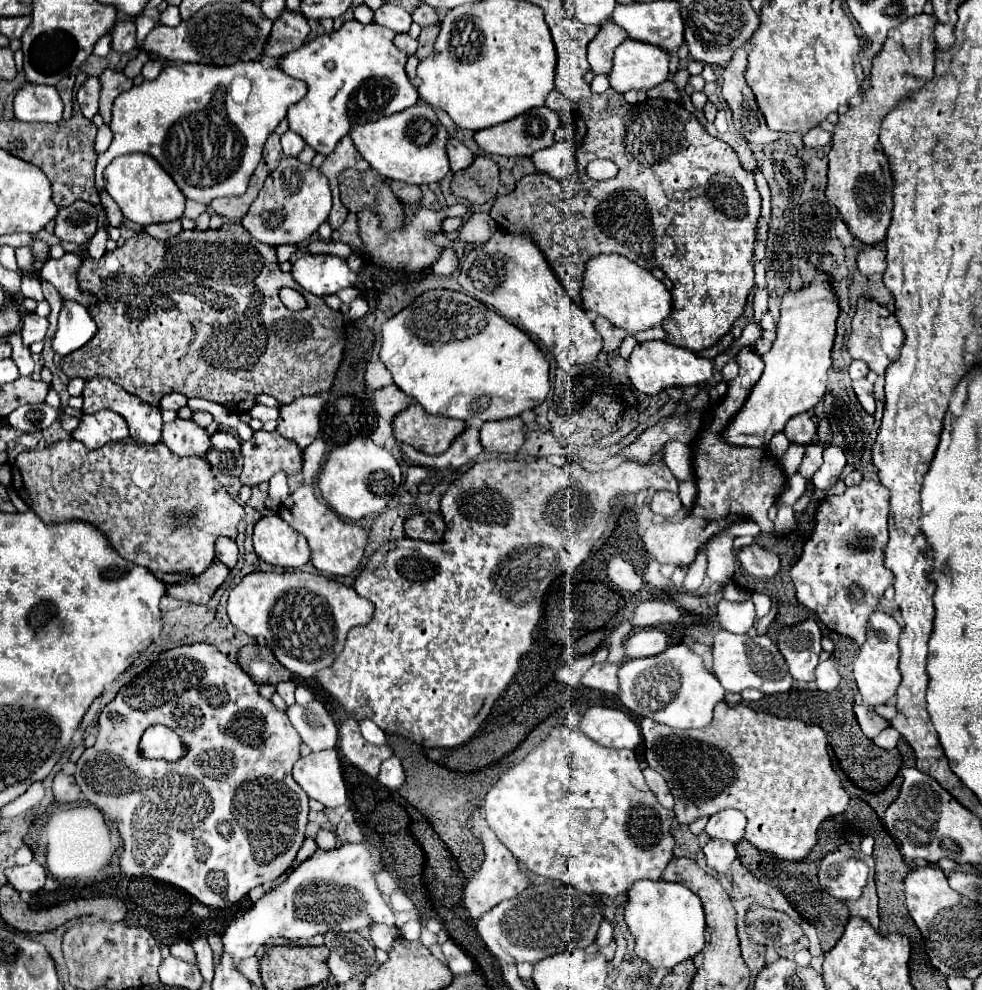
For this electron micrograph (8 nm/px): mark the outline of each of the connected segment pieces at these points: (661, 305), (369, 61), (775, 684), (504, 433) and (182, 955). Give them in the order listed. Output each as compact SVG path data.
M596 255L586 261L584 279L582 279L582 307L600 317L606 317L612 325L626 329L630 335L636 335L638 331L658 327L670 315L672 297L670 297L670 291L664 287L664 283L658 281L648 269L628 261L622 255Z
M356 19L346 21L338 31L324 33L310 43L304 43L300 49L294 49L286 53L284 57L278 59L278 67L300 81L306 81L308 93L302 99L302 103L296 103L288 109L288 127L298 133L306 145L310 145L316 153L330 155L338 141L350 133L352 127L376 121L384 115L394 115L400 113L412 105L418 103L418 91L410 85L404 65L406 65L406 55L400 53L394 47L394 31L380 27L376 23L362 25Z
M720 631L716 635L712 653L714 653L714 675L718 677L718 681L726 691L740 693L742 689L752 687L772 695L790 691L794 685L794 677L788 673L788 665L782 653L768 635L748 637L748 635L732 635L728 631Z
M514 417L484 423L480 429L480 443L488 453L516 453L524 443L520 419Z
M186 941L174 943L174 945L170 947L170 955L172 955L172 957L178 957L178 959L182 959L182 961L186 961L186 963L196 963L196 953L194 953L192 945L186 943Z

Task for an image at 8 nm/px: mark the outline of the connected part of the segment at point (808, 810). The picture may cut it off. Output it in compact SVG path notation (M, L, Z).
M720 701L714 709L714 721L704 729L680 731L660 725L650 717L640 721L640 729L646 745L646 761L668 781L676 799L674 813L682 825L732 807L746 815L748 825L744 837L756 849L768 851L786 861L800 861L814 847L820 823L848 809L850 795L844 791L838 773L832 769L826 733L818 725L808 725L800 719L780 719L770 713L758 713L744 703L728 705L726 701Z

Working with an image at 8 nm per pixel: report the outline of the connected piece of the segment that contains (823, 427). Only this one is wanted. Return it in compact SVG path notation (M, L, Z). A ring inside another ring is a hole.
M820 419L820 423L818 423L818 441L824 447L828 447L832 443L832 433L830 433L830 425L826 419Z

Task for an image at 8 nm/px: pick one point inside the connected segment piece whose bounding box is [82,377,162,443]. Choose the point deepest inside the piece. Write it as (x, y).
(145, 422)

